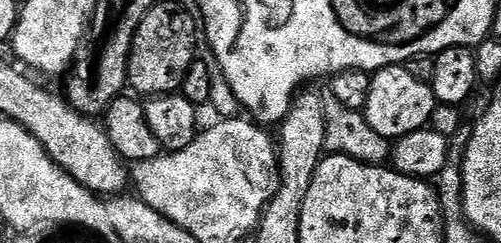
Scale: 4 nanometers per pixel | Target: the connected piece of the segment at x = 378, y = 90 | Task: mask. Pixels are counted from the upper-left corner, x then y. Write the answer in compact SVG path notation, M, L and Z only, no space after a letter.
M405 65L386 66L377 71L370 79L370 91L367 94L365 117L372 128L380 136L389 140L397 140L417 130L430 126L430 118L434 114L436 99L434 89L429 81L417 78Z

